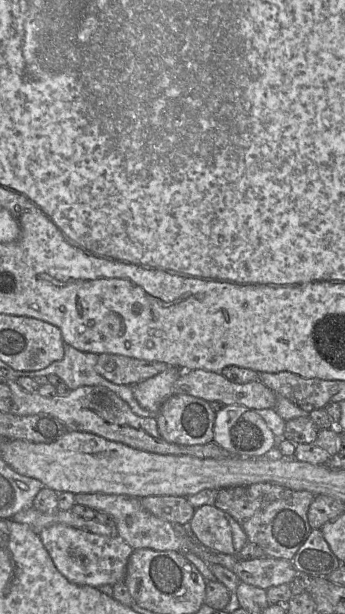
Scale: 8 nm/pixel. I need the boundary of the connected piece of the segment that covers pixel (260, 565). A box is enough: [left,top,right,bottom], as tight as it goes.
[232,557,298,590]

